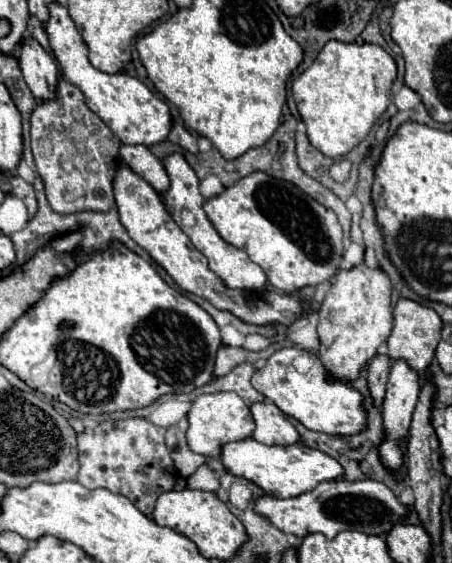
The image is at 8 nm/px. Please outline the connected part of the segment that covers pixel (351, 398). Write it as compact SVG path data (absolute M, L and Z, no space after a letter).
M285 347L275 351L267 365L257 369L251 377L251 385L273 401L285 415L297 419L311 431L329 435L355 435L365 427L365 411L361 407L363 397L347 381L337 381L327 375L319 357L297 347Z

